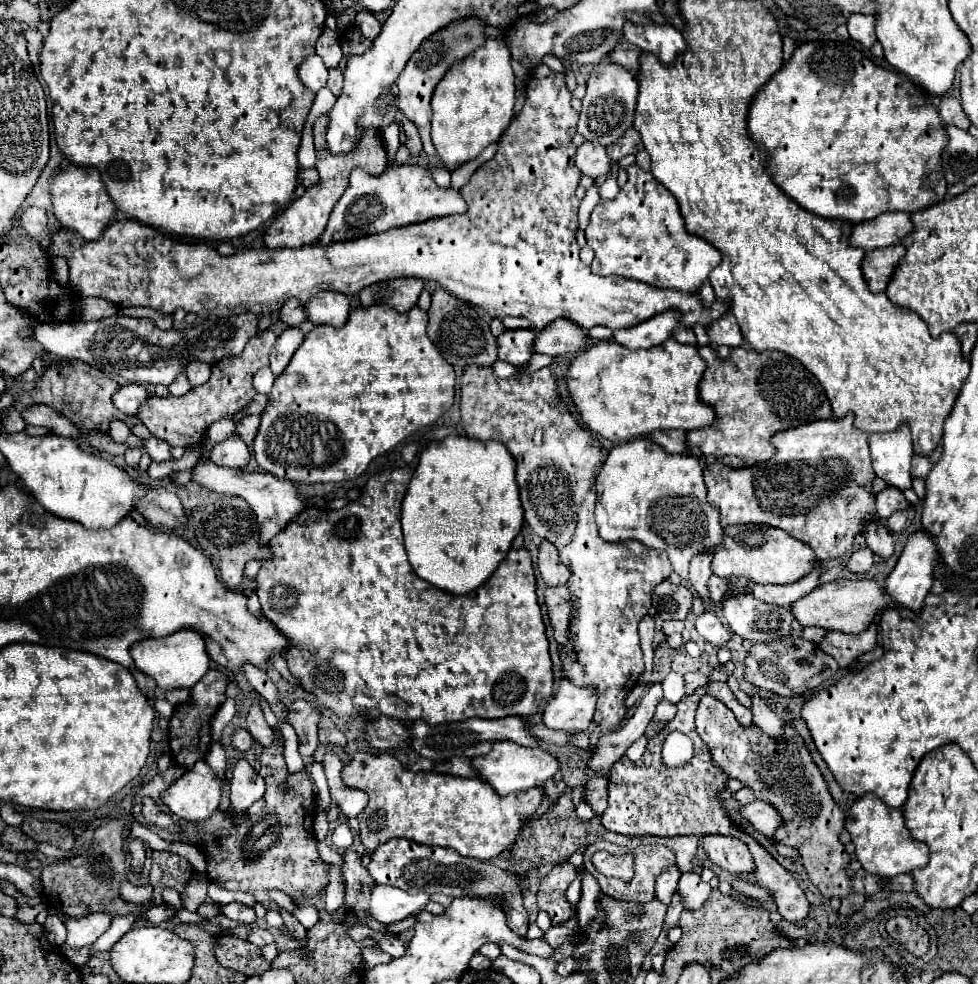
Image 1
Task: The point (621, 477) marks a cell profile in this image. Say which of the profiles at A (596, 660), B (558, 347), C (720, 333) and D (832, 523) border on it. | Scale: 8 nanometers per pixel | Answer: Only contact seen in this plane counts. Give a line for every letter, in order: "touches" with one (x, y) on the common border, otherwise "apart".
A: touches (625, 539)
B: apart
C: apart
D: touches (707, 497)

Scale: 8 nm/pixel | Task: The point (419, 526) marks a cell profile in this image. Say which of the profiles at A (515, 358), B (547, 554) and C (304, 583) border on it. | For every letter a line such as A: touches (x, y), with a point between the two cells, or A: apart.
A: apart
B: apart
C: touches (410, 564)

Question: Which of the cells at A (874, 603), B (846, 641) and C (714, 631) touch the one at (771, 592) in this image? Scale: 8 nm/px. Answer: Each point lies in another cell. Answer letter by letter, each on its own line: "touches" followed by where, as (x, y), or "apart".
A: touches (804, 596)
B: apart
C: apart

